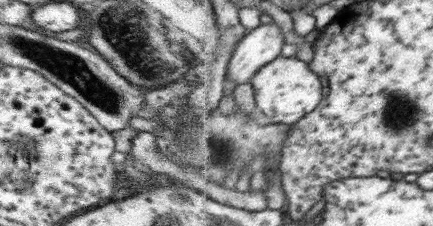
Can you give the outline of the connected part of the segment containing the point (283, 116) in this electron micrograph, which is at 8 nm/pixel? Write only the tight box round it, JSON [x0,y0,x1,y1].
[250,56,325,127]

